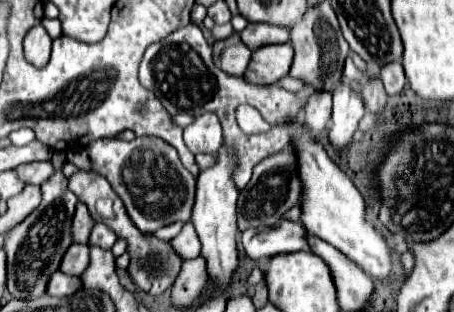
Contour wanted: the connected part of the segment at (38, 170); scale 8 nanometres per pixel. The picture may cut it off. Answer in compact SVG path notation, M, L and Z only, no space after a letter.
M33 161L33 163L25 163L19 165L17 175L23 183L33 183L33 185L41 185L49 179L49 175L53 173L53 165L49 161Z

